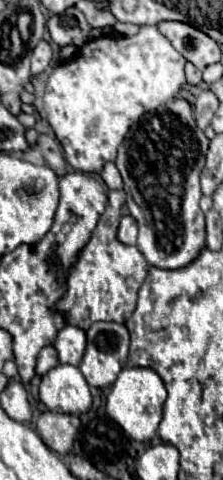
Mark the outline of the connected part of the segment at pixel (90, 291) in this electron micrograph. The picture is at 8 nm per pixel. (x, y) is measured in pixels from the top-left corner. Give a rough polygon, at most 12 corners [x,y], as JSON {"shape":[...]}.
{"shape":[[124,190],[106,212],[56,304],[82,330],[124,324],[148,264],[116,240]]}

